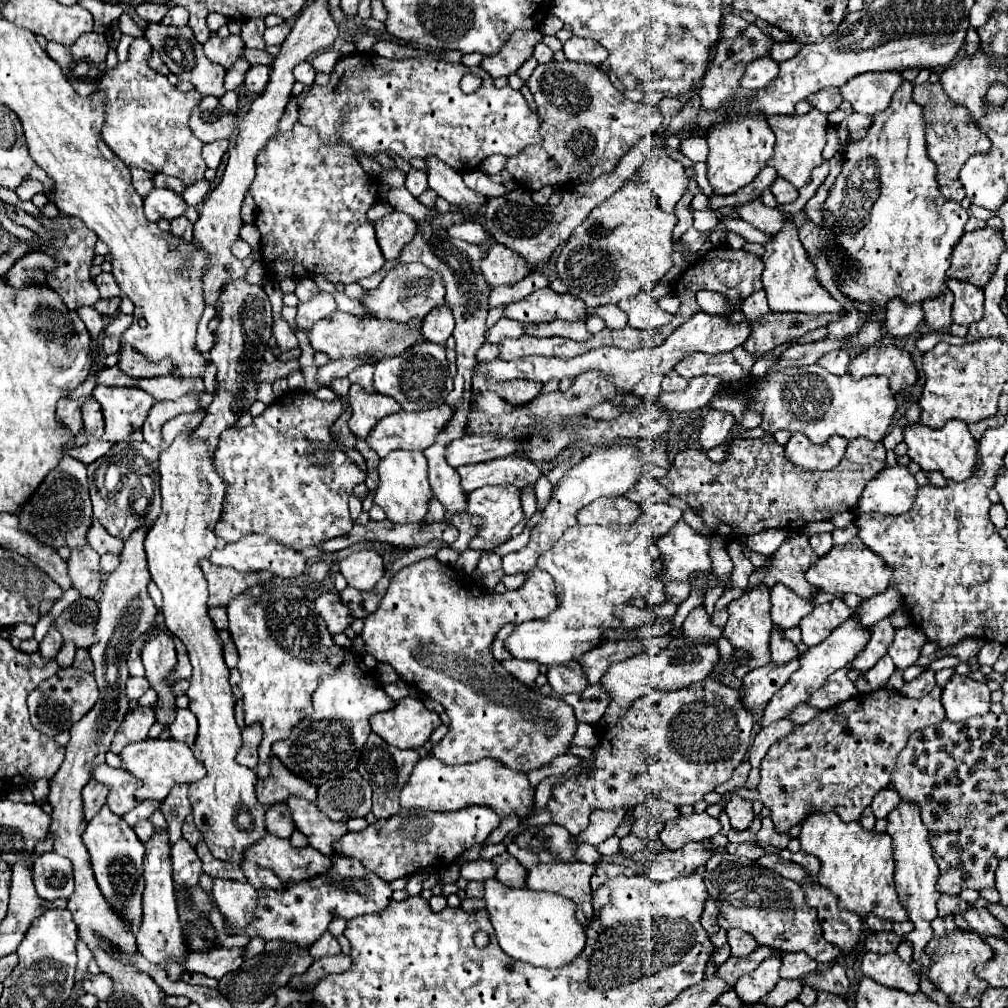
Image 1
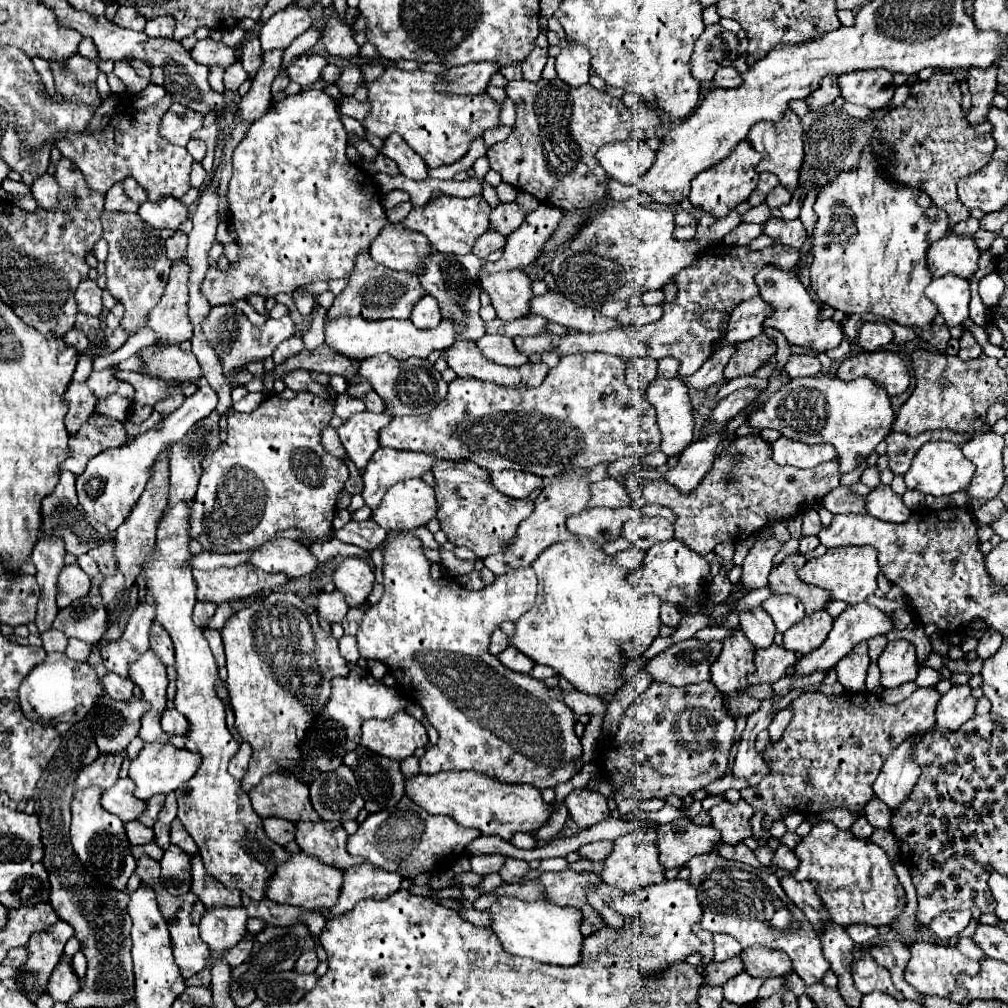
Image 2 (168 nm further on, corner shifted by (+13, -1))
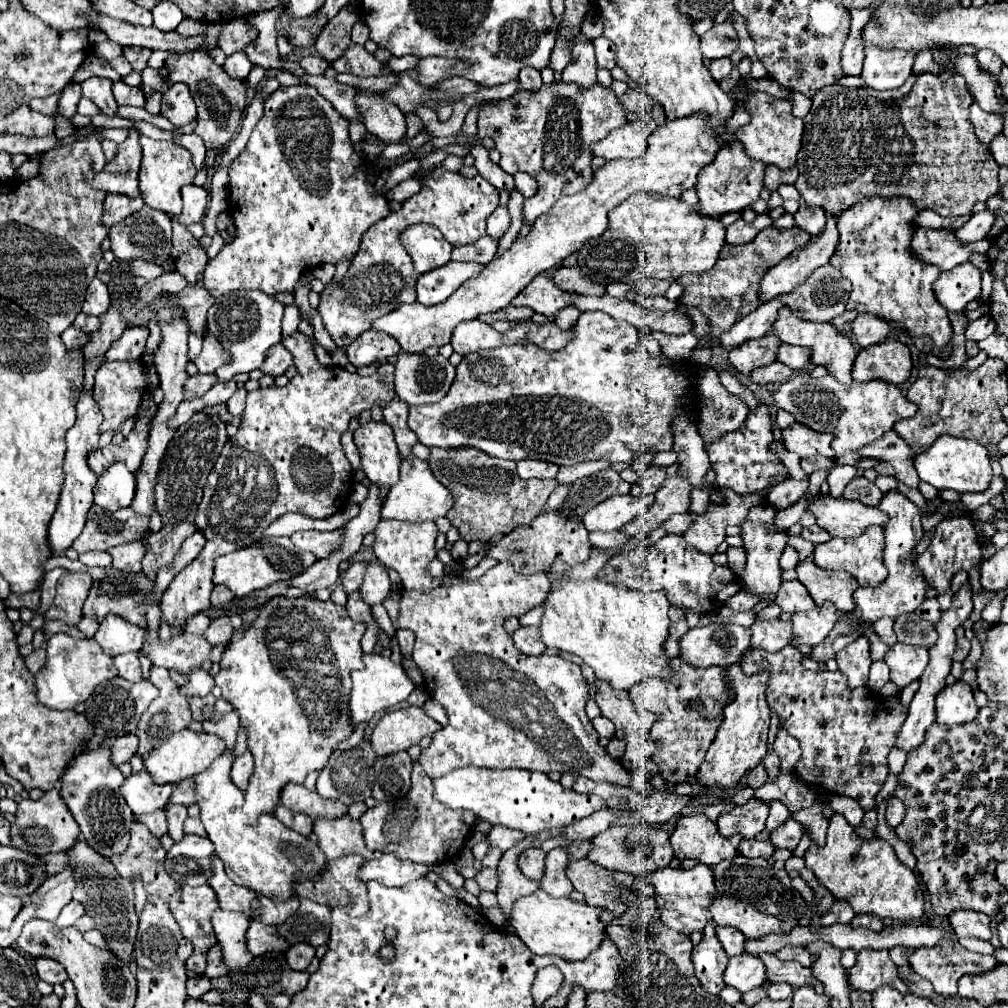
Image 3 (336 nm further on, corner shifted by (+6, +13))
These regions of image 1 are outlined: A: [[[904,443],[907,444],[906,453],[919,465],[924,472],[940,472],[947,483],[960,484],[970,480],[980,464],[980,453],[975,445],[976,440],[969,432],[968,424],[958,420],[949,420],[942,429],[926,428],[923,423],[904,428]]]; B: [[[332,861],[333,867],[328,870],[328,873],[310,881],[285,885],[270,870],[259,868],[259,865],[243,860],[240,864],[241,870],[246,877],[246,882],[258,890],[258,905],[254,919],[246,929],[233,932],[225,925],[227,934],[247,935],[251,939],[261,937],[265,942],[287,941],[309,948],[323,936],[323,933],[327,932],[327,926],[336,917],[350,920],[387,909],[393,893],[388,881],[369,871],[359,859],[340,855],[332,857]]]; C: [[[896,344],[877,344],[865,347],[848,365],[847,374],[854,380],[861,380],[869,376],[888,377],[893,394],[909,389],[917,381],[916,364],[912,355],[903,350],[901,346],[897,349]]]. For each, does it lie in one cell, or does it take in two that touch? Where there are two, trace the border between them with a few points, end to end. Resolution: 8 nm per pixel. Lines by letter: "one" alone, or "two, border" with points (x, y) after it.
A: one
B: two, border (285, 886), (280, 890), (266, 887), (258, 890)
C: one

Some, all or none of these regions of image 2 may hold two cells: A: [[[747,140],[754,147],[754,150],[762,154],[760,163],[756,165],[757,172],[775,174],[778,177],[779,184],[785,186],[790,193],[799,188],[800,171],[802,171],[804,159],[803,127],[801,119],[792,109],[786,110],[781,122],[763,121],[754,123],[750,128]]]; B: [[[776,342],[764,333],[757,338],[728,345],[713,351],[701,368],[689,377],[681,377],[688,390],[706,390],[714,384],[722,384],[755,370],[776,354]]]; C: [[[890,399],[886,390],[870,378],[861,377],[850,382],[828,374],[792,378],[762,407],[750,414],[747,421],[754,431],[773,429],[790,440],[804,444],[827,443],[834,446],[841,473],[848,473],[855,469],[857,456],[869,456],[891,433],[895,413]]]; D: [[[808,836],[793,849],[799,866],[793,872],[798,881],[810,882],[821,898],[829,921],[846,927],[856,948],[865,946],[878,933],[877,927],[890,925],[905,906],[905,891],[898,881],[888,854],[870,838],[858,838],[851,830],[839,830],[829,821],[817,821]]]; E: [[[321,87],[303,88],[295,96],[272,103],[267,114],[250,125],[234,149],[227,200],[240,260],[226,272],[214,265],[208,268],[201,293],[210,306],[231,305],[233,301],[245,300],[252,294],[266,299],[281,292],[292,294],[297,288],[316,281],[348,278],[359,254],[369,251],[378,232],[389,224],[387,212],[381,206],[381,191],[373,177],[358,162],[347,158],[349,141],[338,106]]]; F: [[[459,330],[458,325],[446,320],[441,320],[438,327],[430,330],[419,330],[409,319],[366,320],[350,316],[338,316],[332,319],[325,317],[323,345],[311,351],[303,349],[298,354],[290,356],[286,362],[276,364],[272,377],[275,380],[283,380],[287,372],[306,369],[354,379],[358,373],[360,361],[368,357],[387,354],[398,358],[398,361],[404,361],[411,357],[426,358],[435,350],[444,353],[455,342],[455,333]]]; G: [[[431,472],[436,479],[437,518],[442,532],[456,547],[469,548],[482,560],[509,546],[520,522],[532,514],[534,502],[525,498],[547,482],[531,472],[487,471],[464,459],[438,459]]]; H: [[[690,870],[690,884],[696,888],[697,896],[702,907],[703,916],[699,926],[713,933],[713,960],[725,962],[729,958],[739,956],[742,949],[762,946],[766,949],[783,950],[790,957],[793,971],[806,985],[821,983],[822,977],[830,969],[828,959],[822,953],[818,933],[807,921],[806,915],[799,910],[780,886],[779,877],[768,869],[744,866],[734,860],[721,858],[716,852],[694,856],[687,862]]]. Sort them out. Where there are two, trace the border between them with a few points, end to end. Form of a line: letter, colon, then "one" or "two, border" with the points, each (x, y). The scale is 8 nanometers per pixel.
A: one
B: two, border (735, 345), (734, 351), (723, 369), (723, 375), (726, 380)
C: one
D: two, border (846, 927), (850, 924), (858, 923), (865, 923), (876, 927)
E: one
F: two, border (323, 345), (327, 345), (345, 357), (359, 361)
G: two, border (488, 471), (489, 481), (496, 489), (511, 497), (524, 499)
H: two, border (713, 933), (728, 933), (742, 948)

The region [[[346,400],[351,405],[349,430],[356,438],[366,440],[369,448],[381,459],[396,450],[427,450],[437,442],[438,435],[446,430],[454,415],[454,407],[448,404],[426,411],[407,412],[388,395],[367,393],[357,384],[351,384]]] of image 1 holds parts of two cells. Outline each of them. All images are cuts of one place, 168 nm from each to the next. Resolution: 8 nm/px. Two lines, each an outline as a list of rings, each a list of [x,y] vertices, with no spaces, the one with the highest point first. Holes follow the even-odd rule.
[[[351,384],[346,400],[351,405],[349,430],[356,438],[363,440],[367,440],[379,421],[402,411],[399,404],[388,395],[367,393],[357,384]]]
[[[440,404],[434,409],[426,411],[407,412],[399,411],[385,417],[372,429],[370,436],[367,436],[369,448],[384,459],[389,453],[396,450],[424,451],[431,447],[438,440],[438,435],[446,430],[454,415],[454,407],[448,404]]]

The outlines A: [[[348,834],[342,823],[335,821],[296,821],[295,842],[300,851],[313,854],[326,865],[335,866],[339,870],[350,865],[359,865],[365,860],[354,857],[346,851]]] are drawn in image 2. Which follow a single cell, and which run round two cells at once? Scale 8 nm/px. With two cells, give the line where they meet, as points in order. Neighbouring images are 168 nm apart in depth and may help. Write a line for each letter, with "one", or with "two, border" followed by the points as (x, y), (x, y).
A: one

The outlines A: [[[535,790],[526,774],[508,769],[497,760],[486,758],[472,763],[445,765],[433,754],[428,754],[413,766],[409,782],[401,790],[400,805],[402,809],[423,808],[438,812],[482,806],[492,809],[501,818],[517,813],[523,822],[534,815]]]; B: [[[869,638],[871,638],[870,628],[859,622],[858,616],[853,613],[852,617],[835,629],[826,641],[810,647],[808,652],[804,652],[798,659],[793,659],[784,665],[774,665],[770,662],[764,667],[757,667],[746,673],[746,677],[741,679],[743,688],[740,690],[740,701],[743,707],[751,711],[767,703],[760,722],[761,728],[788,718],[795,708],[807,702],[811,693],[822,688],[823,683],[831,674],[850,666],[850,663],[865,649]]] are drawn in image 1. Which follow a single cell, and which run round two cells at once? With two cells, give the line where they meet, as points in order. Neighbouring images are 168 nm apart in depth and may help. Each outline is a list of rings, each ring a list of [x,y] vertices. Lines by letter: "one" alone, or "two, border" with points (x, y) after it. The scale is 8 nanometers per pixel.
A: one
B: two, border (798, 659), (799, 666), (767, 703)

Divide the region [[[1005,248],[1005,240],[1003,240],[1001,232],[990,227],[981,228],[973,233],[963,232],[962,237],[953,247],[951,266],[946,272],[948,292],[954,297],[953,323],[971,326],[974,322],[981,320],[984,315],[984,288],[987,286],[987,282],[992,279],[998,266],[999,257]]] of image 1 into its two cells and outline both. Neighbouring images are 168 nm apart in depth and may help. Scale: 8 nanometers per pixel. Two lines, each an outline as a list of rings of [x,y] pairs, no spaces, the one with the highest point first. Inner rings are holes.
[[[990,227],[981,228],[970,232],[963,232],[958,243],[953,247],[951,254],[951,266],[947,269],[948,279],[957,279],[957,281],[967,281],[973,285],[985,288],[987,282],[992,279],[995,269],[997,269],[999,257],[1005,251],[1005,240],[1001,232]]]
[[[946,280],[948,292],[954,297],[952,305],[953,323],[971,326],[984,315],[984,288],[967,281]]]

